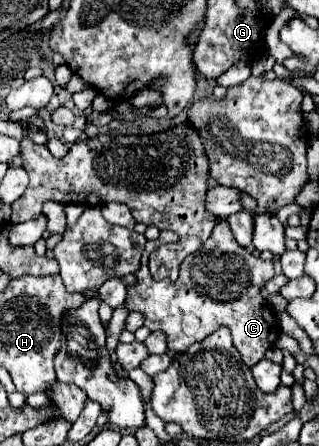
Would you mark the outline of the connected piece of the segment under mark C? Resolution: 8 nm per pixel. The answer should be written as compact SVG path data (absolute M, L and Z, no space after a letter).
M216 219L216 227L202 247L188 255L180 265L180 275L174 285L160 285L146 271L148 255L164 243L174 243L178 237L174 231L160 231L160 237L146 243L142 265L134 273L136 283L126 289L126 309L144 315L144 325L150 331L162 331L168 339L168 349L184 353L190 345L204 341L218 327L232 331L234 347L242 355L242 361L252 367L264 359L266 349L274 347L280 335L280 321L270 311L268 301L262 297L262 287L274 275L272 261L254 257L248 249L238 245L230 233L226 219Z

